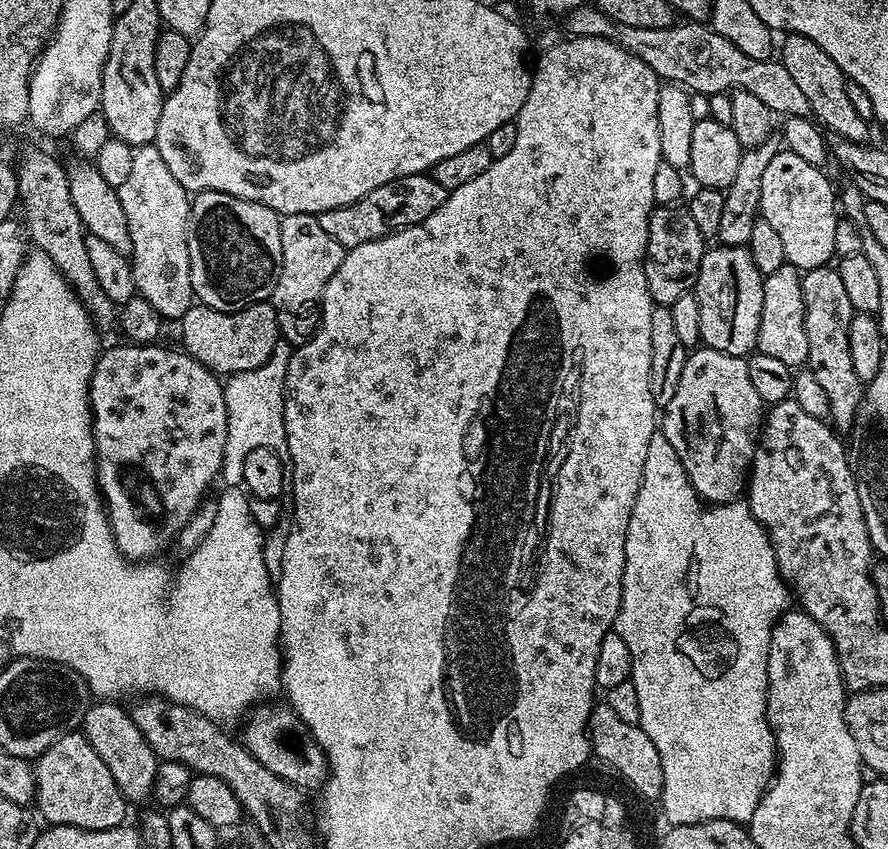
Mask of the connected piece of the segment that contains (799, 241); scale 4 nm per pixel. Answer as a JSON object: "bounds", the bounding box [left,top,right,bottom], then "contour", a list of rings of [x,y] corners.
{"bounds":[760,150,838,273],"contour":[[[781,150],[762,173],[760,215],[770,222],[782,241],[786,261],[801,273],[823,268],[833,263],[834,226],[838,219],[838,192],[815,164],[798,158],[798,154]]]}

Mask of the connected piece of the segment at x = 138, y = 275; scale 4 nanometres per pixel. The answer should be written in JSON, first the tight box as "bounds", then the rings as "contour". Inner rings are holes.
{"bounds":[118,143,194,322],"contour":[[[155,143],[139,145],[134,151],[134,162],[126,182],[118,190],[122,211],[126,214],[126,226],[130,226],[130,242],[132,251],[132,273],[136,290],[165,321],[178,322],[190,310],[194,303],[192,283],[190,282],[190,250],[188,249],[188,209],[190,207],[190,193],[187,188],[170,174],[170,166],[166,166],[162,154]]]}

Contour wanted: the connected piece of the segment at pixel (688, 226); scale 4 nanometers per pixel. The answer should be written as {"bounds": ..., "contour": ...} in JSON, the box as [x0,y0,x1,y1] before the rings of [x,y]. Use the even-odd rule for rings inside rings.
{"bounds":[644,204,706,306],"contour":[[[661,204],[652,209],[648,216],[648,245],[644,255],[644,273],[646,286],[650,290],[653,305],[670,306],[682,298],[682,294],[693,291],[696,286],[696,275],[706,251],[706,238],[698,230],[694,218],[690,218],[687,207],[676,204]]]}

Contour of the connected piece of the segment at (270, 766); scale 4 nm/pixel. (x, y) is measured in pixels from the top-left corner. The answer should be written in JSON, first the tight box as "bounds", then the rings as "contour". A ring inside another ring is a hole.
{"bounds":[242,702,328,790],"contour":[[[264,702],[253,707],[243,721],[242,743],[251,756],[258,758],[266,770],[274,770],[278,778],[295,784],[301,790],[323,789],[328,781],[328,760],[324,757],[324,751],[317,746],[315,738],[308,733],[308,728],[291,707],[281,704],[271,708],[271,703]]]}

